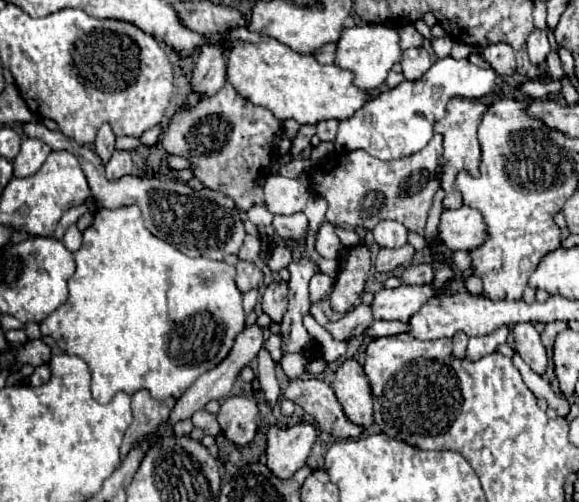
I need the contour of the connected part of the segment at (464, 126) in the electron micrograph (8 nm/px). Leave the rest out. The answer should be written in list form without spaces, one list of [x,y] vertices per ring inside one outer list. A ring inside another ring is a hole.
[[[453,98],[447,106],[447,116],[443,120],[439,120],[435,124],[435,132],[443,134],[443,156],[441,156],[441,186],[445,188],[445,200],[443,200],[443,208],[455,208],[461,206],[461,198],[459,192],[453,188],[455,182],[455,174],[459,170],[467,170],[471,176],[479,174],[479,158],[481,158],[481,148],[479,148],[479,140],[477,140],[477,126],[479,126],[479,118],[483,116],[483,110],[487,110],[487,106],[479,100],[467,100],[467,98]]]

